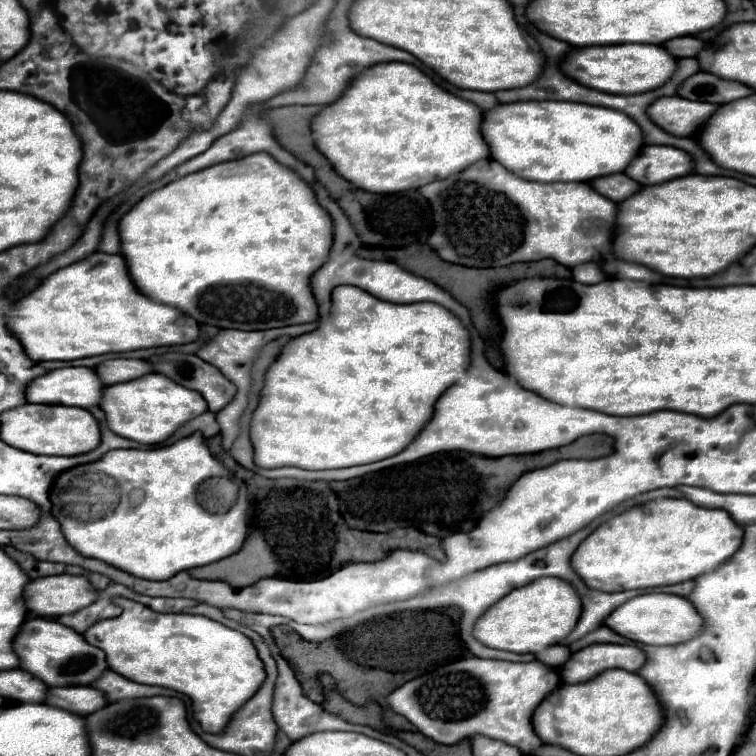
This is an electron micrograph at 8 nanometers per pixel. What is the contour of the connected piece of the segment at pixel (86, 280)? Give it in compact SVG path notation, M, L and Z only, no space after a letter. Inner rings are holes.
M92 252L84 260L52 272L36 290L14 302L4 320L34 362L68 362L110 352L176 346L198 338L198 322L194 318L140 294L126 272L124 258L104 252Z

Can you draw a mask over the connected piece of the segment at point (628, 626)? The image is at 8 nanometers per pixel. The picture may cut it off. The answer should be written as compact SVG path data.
M650 592L650 594L634 596L630 600L626 600L624 604L620 604L604 620L604 624L628 640L634 640L640 644L664 646L664 644L678 644L678 642L690 640L694 634L698 634L698 630L702 626L702 618L698 616L694 606L690 606L690 602L686 598L674 596L674 594L662 594L662 592L652 594Z

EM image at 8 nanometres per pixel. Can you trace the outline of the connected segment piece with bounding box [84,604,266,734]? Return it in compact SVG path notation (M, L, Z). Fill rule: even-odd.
M134 604L116 618L106 618L84 632L86 642L106 654L108 668L140 684L166 686L190 696L192 710L204 732L218 734L232 714L252 698L266 678L254 644L216 620L194 614L160 614Z

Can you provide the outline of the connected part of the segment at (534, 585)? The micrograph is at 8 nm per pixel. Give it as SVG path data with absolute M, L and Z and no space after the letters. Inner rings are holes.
M536 578L534 582L520 586L506 594L500 602L490 606L474 624L474 638L488 648L536 654L538 650L558 644L570 634L578 620L578 596L572 586L566 586L560 578Z

